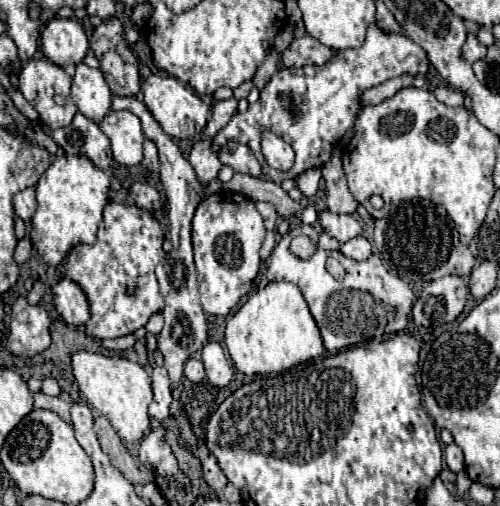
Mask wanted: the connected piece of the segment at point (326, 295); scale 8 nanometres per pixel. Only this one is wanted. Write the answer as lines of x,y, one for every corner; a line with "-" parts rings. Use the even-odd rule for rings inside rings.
299,225
291,229
285,237
281,237
281,241
271,253
271,265
267,267
267,279
269,281
291,281
301,289
311,309
311,315
317,321
317,327
321,329
321,337
323,337
327,351
337,353
349,345
359,345
369,339
381,339
385,333
385,325
387,325
387,317
383,311
385,305
397,307
397,325
401,331
405,329
409,315
411,315
413,301
417,301
417,295
409,283
405,283
397,275
391,275
383,267
377,255
371,255
365,261
355,261
355,259
345,257
339,251
317,249
317,253
309,261
301,261
289,251
289,243
293,235
299,235
299,233
309,235
311,241
319,239
319,231
311,225
-
327,257
337,257
339,261
343,261
343,267
345,267
343,281
337,281
327,273
325,269

